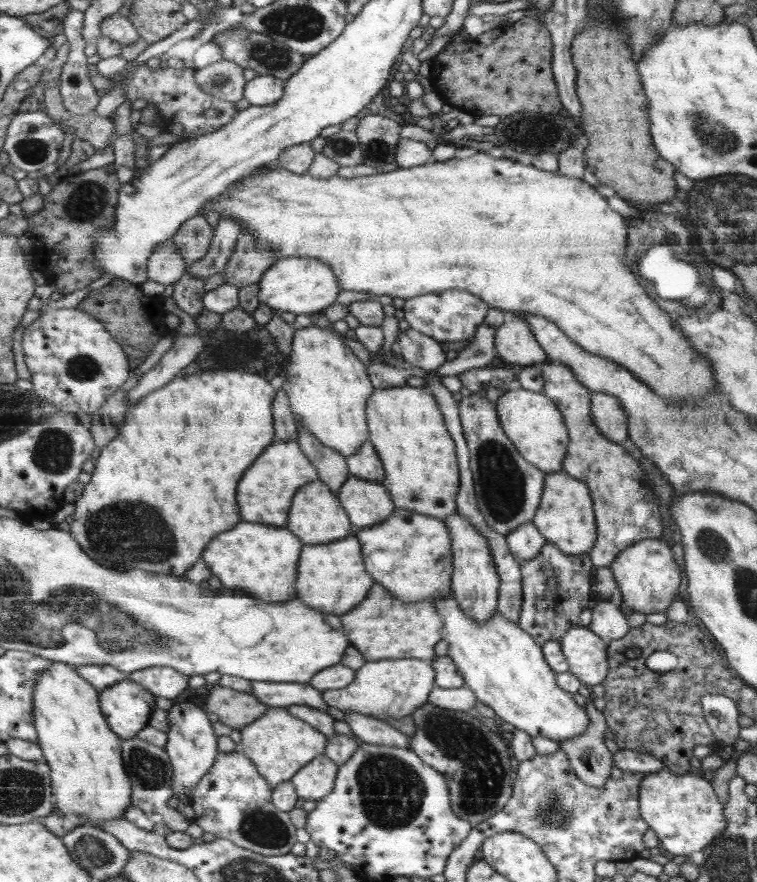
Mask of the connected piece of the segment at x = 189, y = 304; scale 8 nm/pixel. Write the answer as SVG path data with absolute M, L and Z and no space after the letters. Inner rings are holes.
M187 274L175 285L174 298L177 305L195 319L205 309L207 279Z

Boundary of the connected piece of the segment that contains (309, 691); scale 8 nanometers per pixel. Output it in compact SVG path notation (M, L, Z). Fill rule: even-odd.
M252 681L252 695L270 708L308 705L328 713L322 691L308 683Z

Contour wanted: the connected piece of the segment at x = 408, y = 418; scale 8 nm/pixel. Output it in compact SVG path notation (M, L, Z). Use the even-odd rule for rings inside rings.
M407 384L387 389L376 388L373 393L374 398L369 399L368 408L365 410L365 414L368 416L369 425L368 440L372 442L372 446L376 449L376 454L382 461L385 472L383 484L392 496L396 508L413 510L418 514L430 515L441 520L448 518L450 514L457 512L456 494L460 494L461 492L461 468L457 458L456 443L453 441L453 437L449 434L448 427L445 425L444 412L441 410L440 404L437 403L433 394L426 388L410 386Z

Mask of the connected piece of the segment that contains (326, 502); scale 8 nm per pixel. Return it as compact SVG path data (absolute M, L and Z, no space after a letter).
M320 479L312 481L298 490L293 498L287 522L286 528L294 530L294 534L298 534L298 538L302 538L302 542L306 542L306 544L327 544L339 541L353 532L353 524L349 520L348 512L341 505L340 499L334 496L330 488Z

